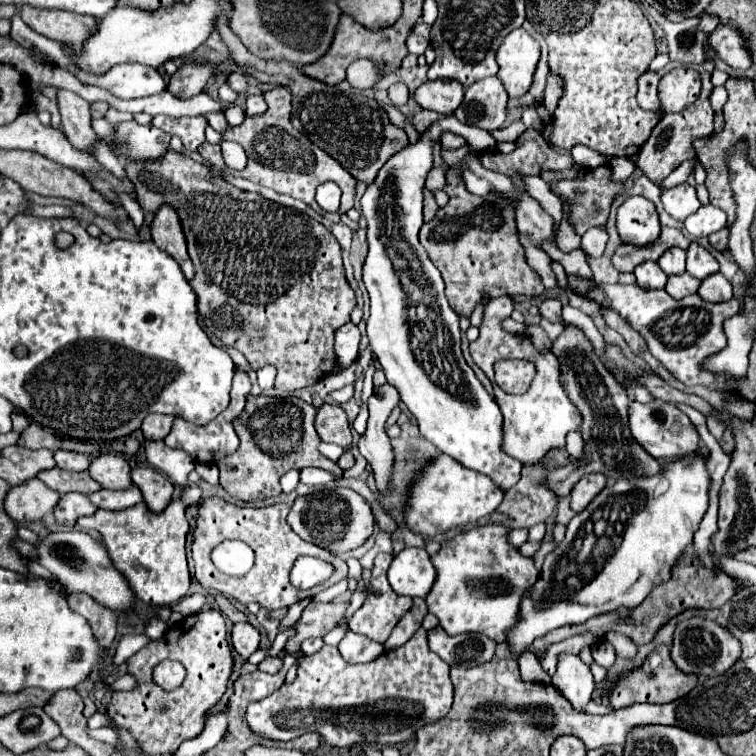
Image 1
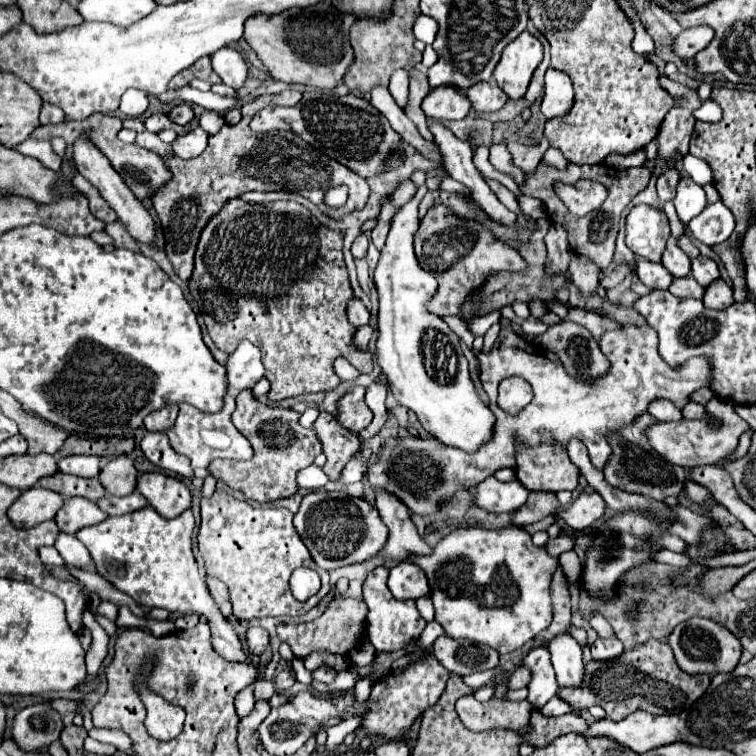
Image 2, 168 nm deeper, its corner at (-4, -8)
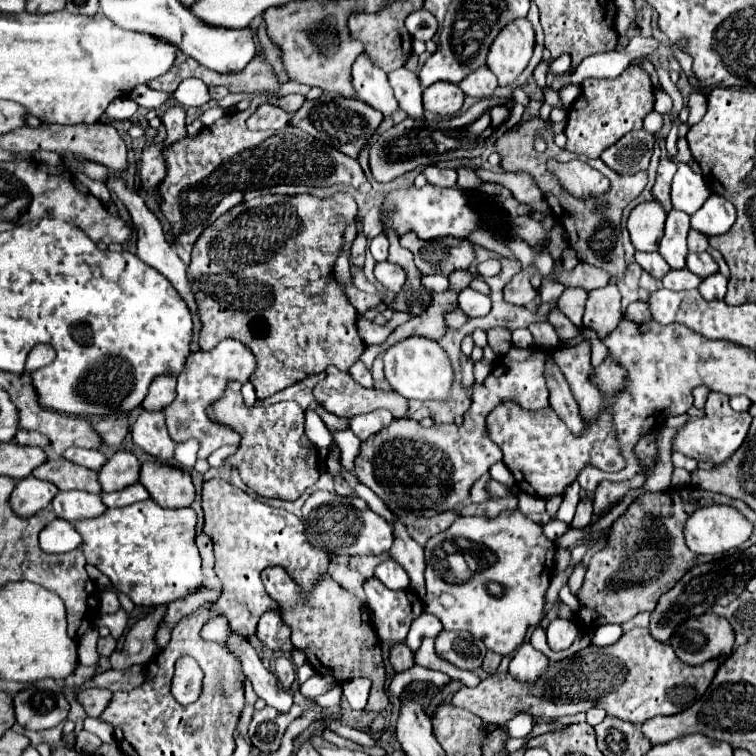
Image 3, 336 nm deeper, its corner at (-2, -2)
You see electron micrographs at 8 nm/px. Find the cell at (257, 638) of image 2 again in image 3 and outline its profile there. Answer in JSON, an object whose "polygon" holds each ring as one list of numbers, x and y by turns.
{"polygon":[[273,611,265,613,259,619,259,625,257,625,257,633,255,635,257,635,257,639,265,647,269,647,273,651,277,651,277,649,279,651,291,651,293,649,293,645,289,641,291,631,289,631,287,625,283,625,279,613,273,613]]}

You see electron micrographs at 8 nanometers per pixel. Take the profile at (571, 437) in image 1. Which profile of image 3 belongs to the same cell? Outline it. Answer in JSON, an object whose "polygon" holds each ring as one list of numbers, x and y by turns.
{"polygon":[[549,361,545,377,547,377,547,385,549,385,549,403,551,403,553,411,571,429,573,435,581,435,585,425,583,425,581,417,579,417,577,403,575,403,575,399,573,399,573,395,569,391,567,381,563,379,559,367]]}

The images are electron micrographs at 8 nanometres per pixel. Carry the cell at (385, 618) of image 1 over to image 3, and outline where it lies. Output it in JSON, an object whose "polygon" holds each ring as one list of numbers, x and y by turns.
{"polygon":[[377,577,365,581,365,603,371,611,371,621,381,643,405,641,413,619,423,613,421,599,405,589,387,589]]}

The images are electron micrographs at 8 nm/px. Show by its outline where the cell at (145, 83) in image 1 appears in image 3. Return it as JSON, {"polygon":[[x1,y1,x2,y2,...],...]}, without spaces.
{"polygon":[[117,97,111,101,109,109,107,109,107,117,109,119,117,119,117,121,125,121,125,119,131,119,137,111,137,103,129,97]]}

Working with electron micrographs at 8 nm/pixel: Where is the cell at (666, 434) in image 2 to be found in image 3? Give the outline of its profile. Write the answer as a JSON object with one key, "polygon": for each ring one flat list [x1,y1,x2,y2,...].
{"polygon":[[709,393,705,403,705,417,691,417,673,439,673,451,679,451,691,459,697,461,711,461,711,463,723,463,727,457,731,457,739,445,743,443,747,431,751,425,749,413,737,413,729,407,729,397,721,393]]}

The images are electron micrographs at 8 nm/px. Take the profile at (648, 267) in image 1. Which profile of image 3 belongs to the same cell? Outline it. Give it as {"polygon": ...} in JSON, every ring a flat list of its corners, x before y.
{"polygon":[[635,253,635,261,643,267,643,271,657,279,663,279,669,273,669,265,665,265,665,259,661,259,659,253]]}

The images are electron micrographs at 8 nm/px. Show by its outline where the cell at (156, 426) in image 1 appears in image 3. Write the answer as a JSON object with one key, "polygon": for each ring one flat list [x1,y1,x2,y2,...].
{"polygon":[[157,377,157,381,153,381,153,385,149,387,149,395,141,403,141,407,147,411,165,409,169,403,175,401,175,383,175,377]]}

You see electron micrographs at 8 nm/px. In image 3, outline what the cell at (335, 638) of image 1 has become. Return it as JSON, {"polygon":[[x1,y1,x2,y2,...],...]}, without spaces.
{"polygon":[[423,613,421,617,417,617,417,621,413,621,411,631,409,631,407,639,405,639,405,645,415,651,425,637,437,637,441,629,443,629,443,625,435,615]]}

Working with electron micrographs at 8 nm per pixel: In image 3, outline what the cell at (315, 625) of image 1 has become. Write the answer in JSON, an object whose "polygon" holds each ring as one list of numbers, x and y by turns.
{"polygon":[[267,567,263,573,263,583,267,593,281,605,281,619,291,627,291,643,295,649,307,655,309,665,317,673,331,673,337,681,347,681,353,677,369,677,373,681,369,703,365,711,380,712,389,703,385,693,385,665,383,665,383,649,381,641,377,641,377,633,373,633,373,625,369,621,369,609,365,603,335,583,331,577,325,577,313,597,303,601,301,589,293,583,293,579,281,567]]}

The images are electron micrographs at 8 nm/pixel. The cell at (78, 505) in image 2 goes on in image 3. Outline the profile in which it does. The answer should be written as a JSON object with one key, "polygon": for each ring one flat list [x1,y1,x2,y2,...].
{"polygon":[[61,491,51,501,51,507,59,519,65,521,79,521,79,519,93,519,105,513,105,505,101,503,99,495,85,493,85,491]]}

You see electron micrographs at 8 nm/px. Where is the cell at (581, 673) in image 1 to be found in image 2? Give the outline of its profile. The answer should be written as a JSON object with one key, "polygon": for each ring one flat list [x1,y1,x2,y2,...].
{"polygon":[[557,635,547,643,559,687,577,687,583,681,585,663,581,645,571,635]]}

